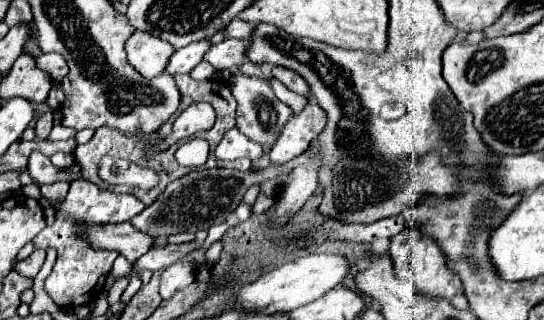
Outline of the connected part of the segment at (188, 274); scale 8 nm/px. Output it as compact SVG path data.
M176 263L168 267L160 277L162 299L170 299L174 293L182 291L182 287L188 287L194 281L194 275L196 275L194 263Z

